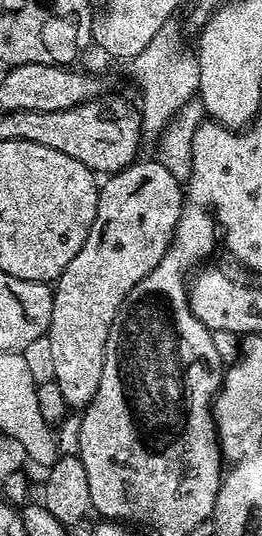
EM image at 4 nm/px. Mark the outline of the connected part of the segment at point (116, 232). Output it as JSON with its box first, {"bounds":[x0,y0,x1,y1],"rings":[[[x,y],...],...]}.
{"bounds":[47,158,183,409],"rings":[[[156,158],[143,159],[121,171],[112,172],[106,178],[109,180],[100,184],[95,221],[87,233],[87,241],[83,241],[83,249],[71,257],[53,287],[53,308],[47,332],[49,363],[53,366],[51,379],[59,385],[63,401],[69,409],[84,409],[95,397],[99,389],[99,377],[103,377],[103,361],[111,325],[131,289],[135,289],[135,285],[143,281],[143,277],[147,277],[147,273],[151,273],[151,269],[155,269],[155,265],[159,265],[163,259],[163,253],[169,248],[175,225],[181,216],[183,183],[176,180],[170,170],[165,169]]]}

